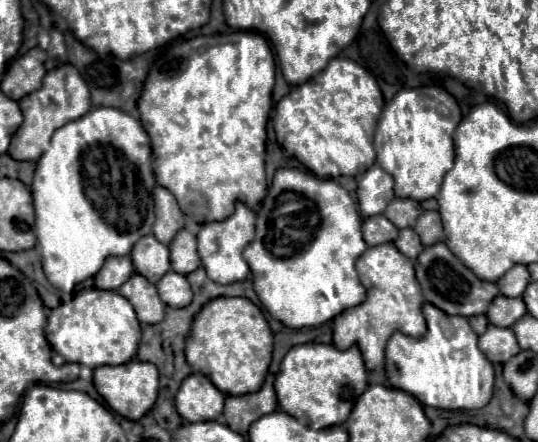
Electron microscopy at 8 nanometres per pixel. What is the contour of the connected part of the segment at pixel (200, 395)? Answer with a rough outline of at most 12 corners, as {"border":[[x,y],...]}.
{"border":[[201,373],[175,395],[189,423],[217,419],[225,395]]}

